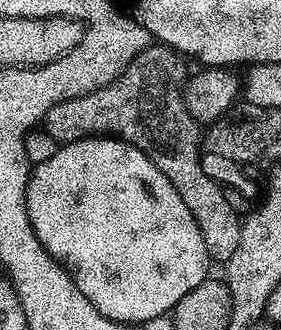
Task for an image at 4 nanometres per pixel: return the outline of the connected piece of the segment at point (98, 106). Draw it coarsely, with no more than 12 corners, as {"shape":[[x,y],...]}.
{"shape":[[152,44],[105,88],[49,108],[60,144],[135,146],[225,264],[241,214],[203,171],[189,70]]}

